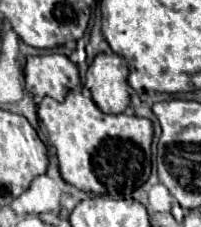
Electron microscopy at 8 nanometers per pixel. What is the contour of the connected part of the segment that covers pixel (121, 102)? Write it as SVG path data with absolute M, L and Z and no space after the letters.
M99 53L86 73L84 86L103 113L123 113L129 105L129 67L115 53Z

